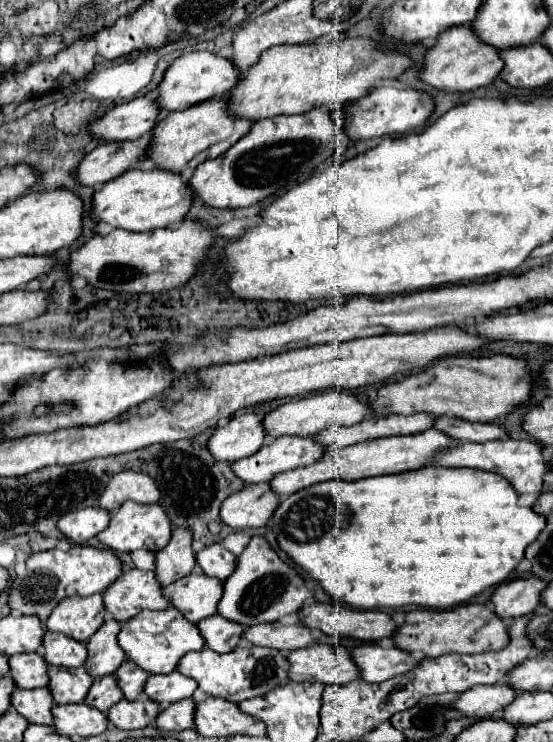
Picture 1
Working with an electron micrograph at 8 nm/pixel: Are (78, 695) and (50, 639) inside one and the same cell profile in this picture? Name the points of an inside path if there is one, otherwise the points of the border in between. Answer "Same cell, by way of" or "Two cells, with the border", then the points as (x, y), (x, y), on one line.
Two cells, with the border (49, 665), (59, 665), (60, 667), (67, 667), (68, 669), (85, 666)

